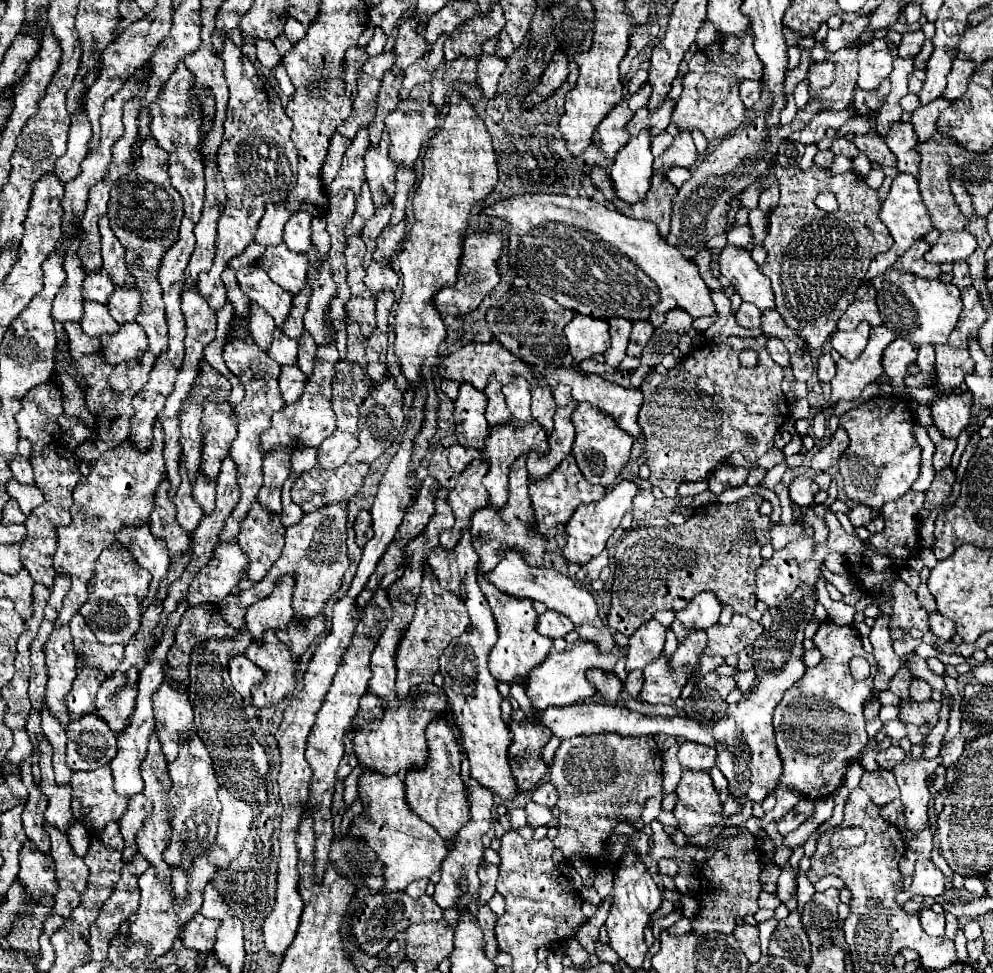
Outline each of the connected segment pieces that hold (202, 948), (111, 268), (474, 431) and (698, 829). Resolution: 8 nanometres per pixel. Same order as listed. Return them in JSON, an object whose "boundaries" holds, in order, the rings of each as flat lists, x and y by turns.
{"boundaries":[[[194,914,180,930,180,940,186,948,196,952,210,952,216,942,216,930,220,922,208,920,202,914]],[[100,216,100,236,102,236,102,260,104,260,104,268,108,270,112,282,116,286,122,286,122,284,128,284,132,286,134,278,132,274,128,274,128,268,126,268,126,260,124,260,124,248,122,244,118,242,118,238,112,234,112,228,108,224,108,216]],[[460,384,458,398,454,402,454,418,456,418,456,440,474,450,484,450,484,440,490,434,488,422,484,416,486,410,484,392,476,390,472,384]],[[684,770,682,778,674,790,674,794,678,796,676,808,674,808,674,816,680,822,680,830,684,832,686,840,694,846,704,846,708,842,714,842,720,838,720,832,726,828,726,818,722,816,722,806,720,806,720,796,714,790,712,778,708,772,700,772,700,770]]]}

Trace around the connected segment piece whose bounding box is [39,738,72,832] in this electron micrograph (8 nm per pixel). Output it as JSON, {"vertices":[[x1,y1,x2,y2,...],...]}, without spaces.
{"vertices":[[46,738,39,739,39,749,40,787,48,798,44,818,48,820,48,824,66,832,72,820,72,810,70,810,72,788,70,784,58,785,56,783,52,768,52,747]]}

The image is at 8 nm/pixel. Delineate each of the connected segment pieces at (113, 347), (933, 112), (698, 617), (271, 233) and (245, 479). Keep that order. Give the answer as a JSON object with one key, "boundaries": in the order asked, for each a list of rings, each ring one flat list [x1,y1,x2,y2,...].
{"boundaries":[[[126,322,116,334,106,334,104,338,100,338,100,342,104,360,114,366,140,358,148,348,146,334,136,322]],[[936,98,934,102,920,106,914,114,912,114,912,126,918,134,920,142,926,142,928,138,932,138,932,134,936,132,936,120,940,116,942,110,946,110,952,102,944,100,944,98]],[[712,592,698,594,682,612,676,612,672,630,678,644,684,642,684,638,688,638,692,630,708,630,708,626,714,626,720,618,720,612,722,606]],[[286,202,280,204,268,204,266,212,258,224,254,240,262,246,278,246,282,242,282,230,286,220,292,216,290,210,286,210]],[[246,326,244,336,232,336,226,342,226,346,224,346,224,362,226,362,228,370,234,376,238,376,240,382,244,384,244,398,234,408,234,412,238,416,238,436,230,446,230,458,238,466,238,486,240,486,242,496,240,496,240,502,236,504,236,508,232,510,230,518,226,520,226,526,224,526,222,534,220,534,220,542,228,542,228,540,236,538,236,534,240,532,240,522,246,518,248,510,256,502,256,494,258,494,258,490,262,486,262,454,258,450,260,434,264,430,268,430,272,414,278,412,284,406,284,400,282,400,280,388,278,388,280,366,276,362,272,362,272,358,268,358,268,354,264,350,260,350,260,346,256,346,256,342,252,342,248,326]]]}

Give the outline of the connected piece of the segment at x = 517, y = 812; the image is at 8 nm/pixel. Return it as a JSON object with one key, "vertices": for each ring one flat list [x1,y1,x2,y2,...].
{"vertices":[[522,808,510,810,510,826,512,826,512,830,520,830,526,826,526,814]]}

